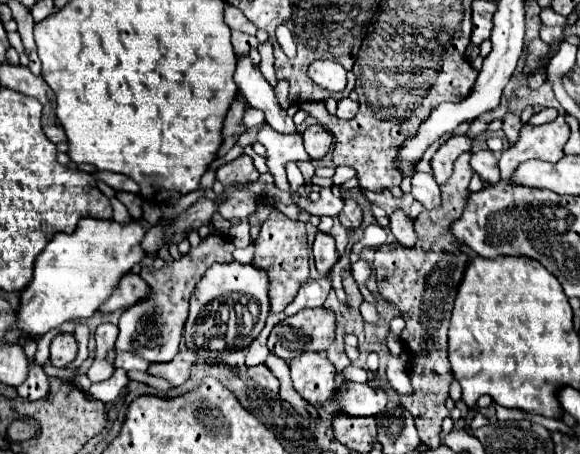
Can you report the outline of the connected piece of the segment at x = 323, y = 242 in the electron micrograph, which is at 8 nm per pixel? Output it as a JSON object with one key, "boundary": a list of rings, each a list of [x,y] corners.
{"boundary":[[[319,231],[313,243],[313,257],[315,257],[315,265],[317,271],[321,275],[327,275],[331,271],[331,267],[335,265],[335,261],[339,259],[337,249],[335,249],[335,239],[329,233]]]}

